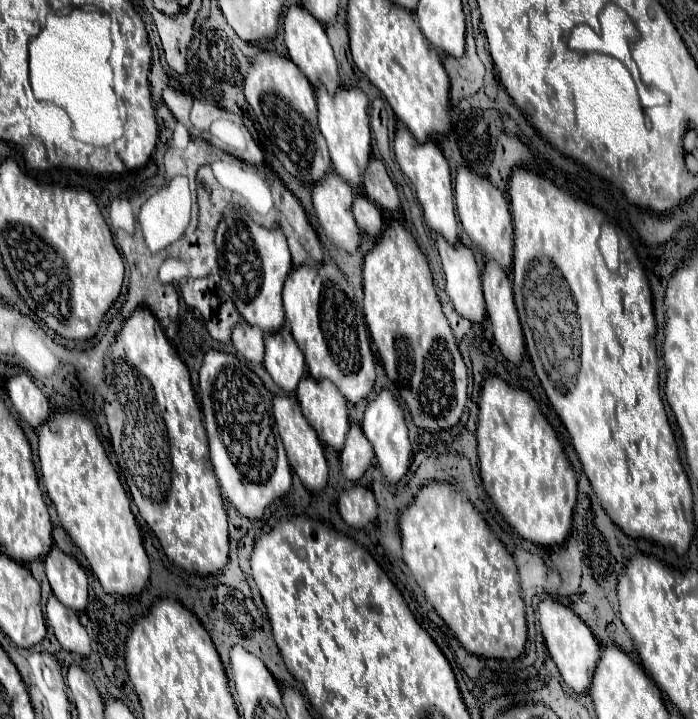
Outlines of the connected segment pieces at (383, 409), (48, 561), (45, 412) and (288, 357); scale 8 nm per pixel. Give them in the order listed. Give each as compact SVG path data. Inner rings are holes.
M383 389L373 401L369 401L369 405L365 409L365 417L363 417L361 429L363 429L365 437L369 439L369 443L373 445L377 467L381 469L381 473L385 475L385 479L389 483L397 483L409 469L411 443L409 443L409 437L407 437L407 425L405 425L403 409L399 407L395 397L387 389Z
M57 545L45 557L45 571L53 595L71 611L79 613L87 607L87 573L75 559L65 555Z
M27 373L15 375L7 383L9 399L15 411L25 419L33 429L39 429L51 415L51 407L41 389L31 381Z
M283 327L279 333L265 337L265 369L285 393L295 393L299 379L307 373L301 349L295 345L291 331Z

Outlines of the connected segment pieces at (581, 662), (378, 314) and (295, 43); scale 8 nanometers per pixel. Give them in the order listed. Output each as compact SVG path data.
M545 599L545 601L539 603L537 611L539 611L539 623L541 623L543 637L545 637L545 645L551 653L563 681L575 693L587 691L591 681L593 681L593 673L595 673L595 667L599 663L599 653L601 653L601 647L599 647L597 639L593 637L589 627L569 607L561 605L561 603Z
M393 221L381 235L379 243L365 255L363 291L365 291L363 315L367 321L371 341L377 349L383 369L385 369L387 377L393 381L393 385L397 389L397 397L403 401L413 425L423 431L431 431L431 433L447 431L453 425L457 425L457 421L465 409L465 401L467 401L467 369L465 369L463 357L457 349L451 327L441 311L441 303L439 303L435 287L433 287L431 269L427 265L427 259L419 251L413 235L401 223Z
M293 5L289 7L283 19L283 31L285 31L285 45L289 59L303 71L303 75L309 79L313 87L323 85L333 95L341 87L341 83L337 73L337 61L325 29L315 21L315 17L311 17L311 13L307 13L307 9L303 9L301 5Z

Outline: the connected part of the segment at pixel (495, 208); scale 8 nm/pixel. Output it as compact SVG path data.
M459 167L455 175L455 203L457 203L459 221L465 233L471 237L471 241L489 259L493 259L501 269L507 271L513 261L513 223L511 223L509 205L503 193L495 185L491 185L489 179L483 179Z

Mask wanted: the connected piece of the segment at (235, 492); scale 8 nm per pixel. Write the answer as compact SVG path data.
M207 351L199 369L199 389L203 421L209 437L211 463L219 479L221 491L241 515L245 515L247 519L259 519L277 497L287 495L291 489L291 467L273 419L273 395L265 389L263 381L247 367L245 361L223 351Z

